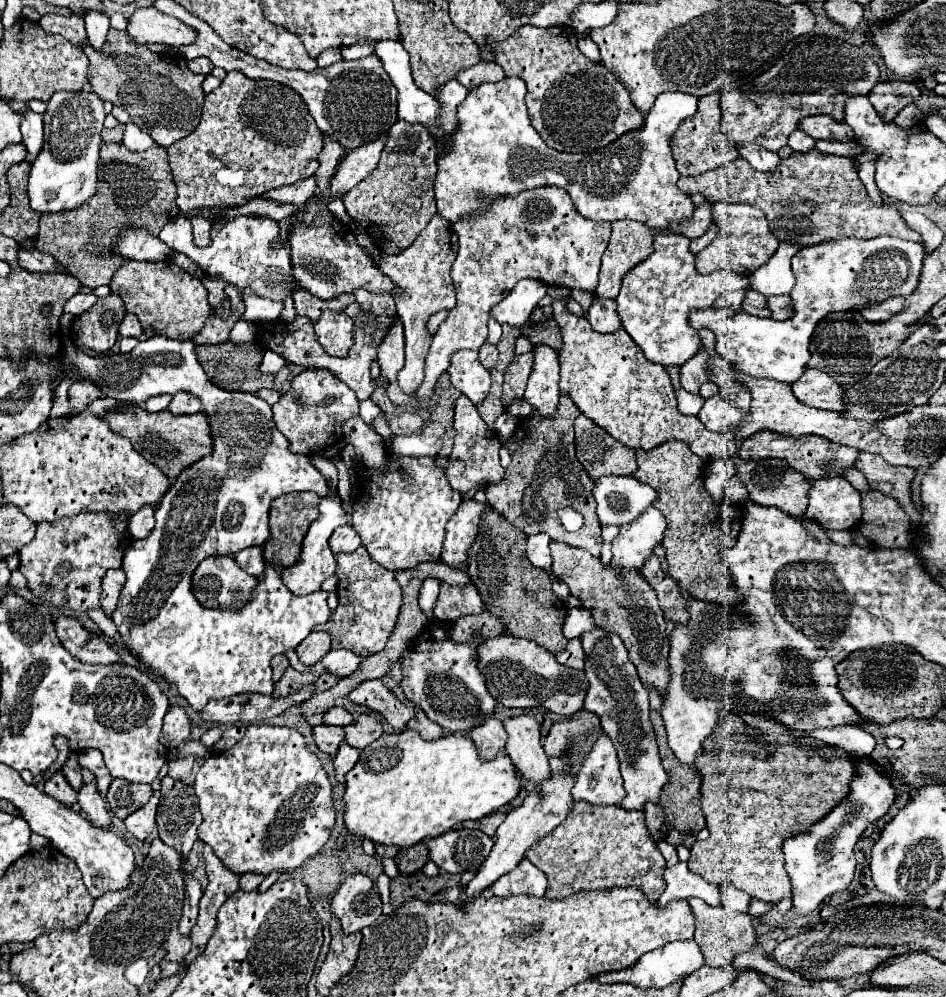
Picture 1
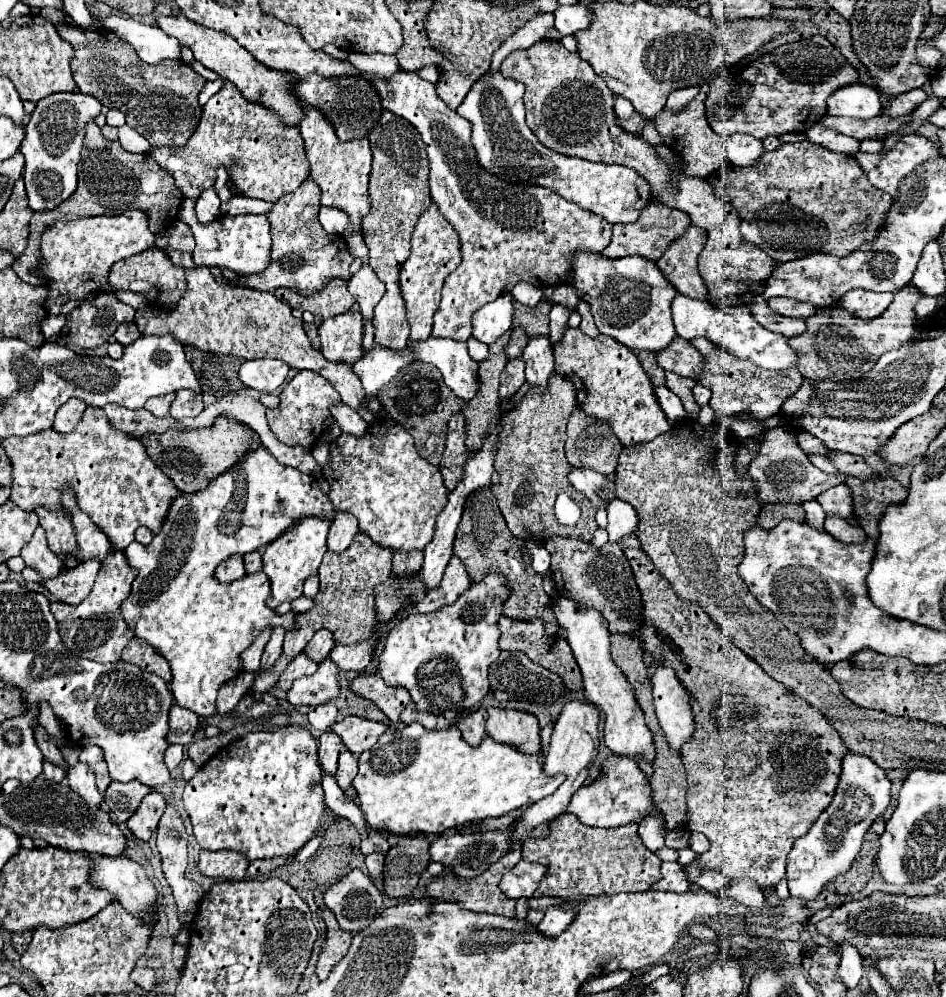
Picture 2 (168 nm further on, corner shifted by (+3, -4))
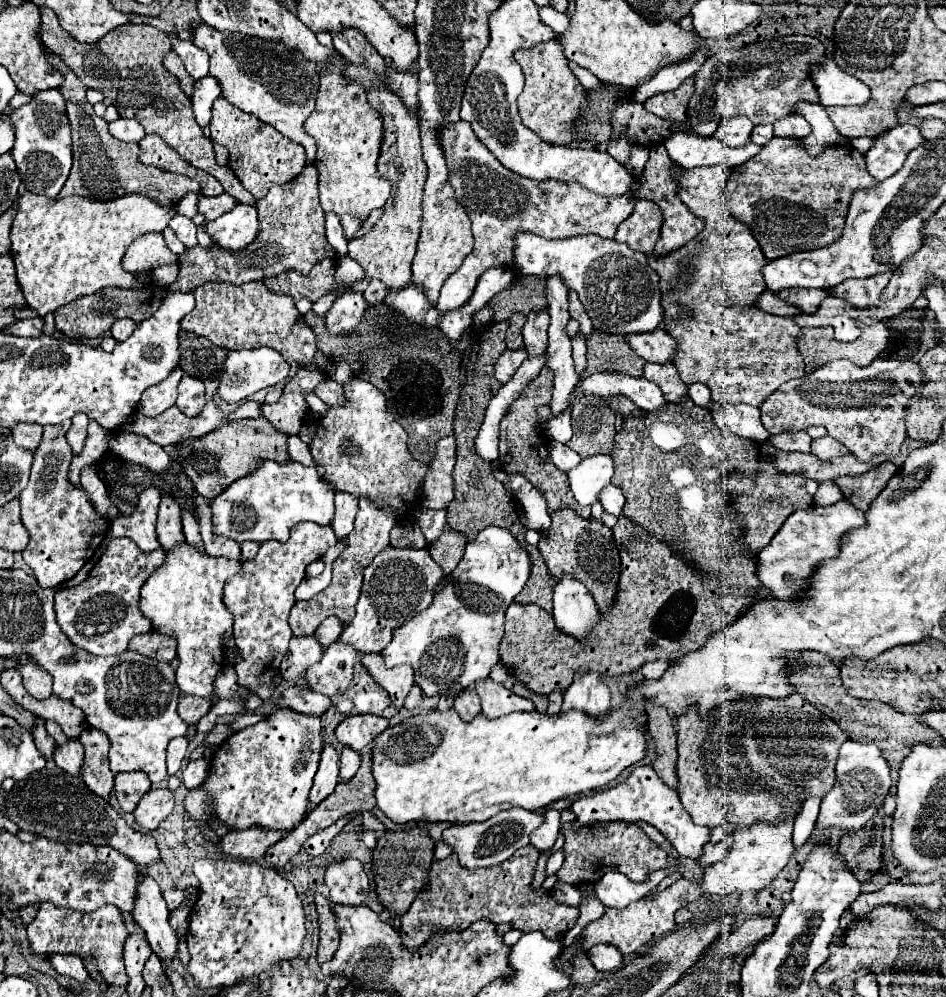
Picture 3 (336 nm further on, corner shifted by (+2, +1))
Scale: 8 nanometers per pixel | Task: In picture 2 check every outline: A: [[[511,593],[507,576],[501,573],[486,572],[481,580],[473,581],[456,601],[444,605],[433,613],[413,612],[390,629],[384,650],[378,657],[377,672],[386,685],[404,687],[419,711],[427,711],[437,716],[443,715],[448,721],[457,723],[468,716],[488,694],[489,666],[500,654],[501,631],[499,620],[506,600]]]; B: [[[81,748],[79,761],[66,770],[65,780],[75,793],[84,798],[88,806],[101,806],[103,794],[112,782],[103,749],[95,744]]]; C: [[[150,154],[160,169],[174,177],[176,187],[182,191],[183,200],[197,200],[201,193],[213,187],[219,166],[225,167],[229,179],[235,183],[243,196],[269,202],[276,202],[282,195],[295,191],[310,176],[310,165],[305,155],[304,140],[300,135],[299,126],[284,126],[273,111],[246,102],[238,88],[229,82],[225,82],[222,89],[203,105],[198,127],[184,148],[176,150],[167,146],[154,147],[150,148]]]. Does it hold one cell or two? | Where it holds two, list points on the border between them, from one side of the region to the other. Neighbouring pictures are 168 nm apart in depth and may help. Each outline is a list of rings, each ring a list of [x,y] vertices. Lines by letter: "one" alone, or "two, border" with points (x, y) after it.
A: one
B: two, border (79, 761), (85, 762), (89, 766), (94, 775), (95, 787), (102, 794)
C: one

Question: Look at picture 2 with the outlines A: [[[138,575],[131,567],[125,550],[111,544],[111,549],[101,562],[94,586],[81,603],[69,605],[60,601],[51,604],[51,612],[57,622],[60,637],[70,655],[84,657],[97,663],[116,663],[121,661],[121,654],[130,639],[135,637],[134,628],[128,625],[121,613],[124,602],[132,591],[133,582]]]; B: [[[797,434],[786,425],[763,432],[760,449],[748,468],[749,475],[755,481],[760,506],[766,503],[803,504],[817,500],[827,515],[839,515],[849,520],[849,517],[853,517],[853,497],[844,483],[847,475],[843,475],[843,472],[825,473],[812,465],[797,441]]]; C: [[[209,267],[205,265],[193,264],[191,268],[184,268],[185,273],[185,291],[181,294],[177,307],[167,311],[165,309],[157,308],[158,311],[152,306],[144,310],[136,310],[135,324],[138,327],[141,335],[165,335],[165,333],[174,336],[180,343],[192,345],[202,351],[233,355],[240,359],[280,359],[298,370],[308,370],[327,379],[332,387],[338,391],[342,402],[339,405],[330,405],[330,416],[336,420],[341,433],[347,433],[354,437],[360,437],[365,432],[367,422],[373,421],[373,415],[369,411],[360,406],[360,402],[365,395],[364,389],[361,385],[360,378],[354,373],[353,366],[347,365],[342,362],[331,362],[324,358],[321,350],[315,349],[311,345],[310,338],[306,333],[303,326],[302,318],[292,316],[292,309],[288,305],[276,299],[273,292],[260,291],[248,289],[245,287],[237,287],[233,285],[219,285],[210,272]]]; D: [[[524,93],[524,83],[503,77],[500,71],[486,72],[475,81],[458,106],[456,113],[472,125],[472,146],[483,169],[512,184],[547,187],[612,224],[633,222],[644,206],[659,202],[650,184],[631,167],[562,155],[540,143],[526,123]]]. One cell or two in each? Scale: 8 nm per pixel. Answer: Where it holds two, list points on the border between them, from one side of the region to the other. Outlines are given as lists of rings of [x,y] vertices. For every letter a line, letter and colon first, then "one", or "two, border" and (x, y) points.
A: one
B: two, border (843, 483), (840, 482), (828, 488), (817, 499)
C: two, border (342, 402), (348, 404), (366, 422)
D: one

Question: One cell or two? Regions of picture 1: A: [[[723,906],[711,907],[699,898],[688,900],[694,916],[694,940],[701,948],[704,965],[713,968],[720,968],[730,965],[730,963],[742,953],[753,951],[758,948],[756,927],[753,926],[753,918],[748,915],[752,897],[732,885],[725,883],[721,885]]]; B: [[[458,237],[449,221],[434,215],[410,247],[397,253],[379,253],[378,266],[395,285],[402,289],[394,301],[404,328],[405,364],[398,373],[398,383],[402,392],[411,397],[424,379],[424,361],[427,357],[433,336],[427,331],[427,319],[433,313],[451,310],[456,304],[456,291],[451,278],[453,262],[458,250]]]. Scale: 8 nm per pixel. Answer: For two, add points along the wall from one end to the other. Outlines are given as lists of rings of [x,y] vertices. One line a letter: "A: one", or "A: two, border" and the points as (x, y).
A: two, border (723, 906), (735, 910), (747, 913)
B: one

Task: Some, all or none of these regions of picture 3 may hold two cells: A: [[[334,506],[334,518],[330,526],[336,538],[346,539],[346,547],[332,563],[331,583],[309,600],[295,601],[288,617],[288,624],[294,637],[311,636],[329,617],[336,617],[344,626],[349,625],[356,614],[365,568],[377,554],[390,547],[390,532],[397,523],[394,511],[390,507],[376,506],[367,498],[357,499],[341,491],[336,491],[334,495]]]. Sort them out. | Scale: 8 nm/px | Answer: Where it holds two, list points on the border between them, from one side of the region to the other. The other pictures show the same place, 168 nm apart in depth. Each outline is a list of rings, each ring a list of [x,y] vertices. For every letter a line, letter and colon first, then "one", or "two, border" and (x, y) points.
A: two, border (358, 499), (353, 527), (346, 538)

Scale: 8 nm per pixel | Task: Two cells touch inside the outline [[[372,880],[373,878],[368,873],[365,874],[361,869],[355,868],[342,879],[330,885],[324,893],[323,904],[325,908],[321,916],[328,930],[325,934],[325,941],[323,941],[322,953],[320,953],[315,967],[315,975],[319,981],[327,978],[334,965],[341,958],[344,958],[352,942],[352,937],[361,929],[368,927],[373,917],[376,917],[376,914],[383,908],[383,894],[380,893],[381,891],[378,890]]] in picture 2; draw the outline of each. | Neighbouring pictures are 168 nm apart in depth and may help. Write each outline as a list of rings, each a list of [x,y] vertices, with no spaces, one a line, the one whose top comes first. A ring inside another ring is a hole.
[[[355,868],[324,893],[325,908],[330,909],[340,927],[353,936],[368,927],[383,908],[383,894],[372,880],[368,873]]]
[[[324,908],[321,916],[328,930],[325,934],[325,941],[323,941],[322,953],[320,953],[318,963],[315,967],[315,975],[319,981],[323,981],[324,978],[327,978],[328,974],[330,974],[334,968],[334,965],[336,965],[341,958],[344,958],[353,937],[349,931],[345,931],[340,927],[336,916],[330,909]]]

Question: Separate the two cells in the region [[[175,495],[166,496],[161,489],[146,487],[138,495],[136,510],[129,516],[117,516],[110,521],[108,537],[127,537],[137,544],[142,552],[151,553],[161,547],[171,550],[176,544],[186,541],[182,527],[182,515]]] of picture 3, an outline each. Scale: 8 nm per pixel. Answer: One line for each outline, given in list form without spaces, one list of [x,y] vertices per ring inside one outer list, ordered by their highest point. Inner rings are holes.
[[[146,487],[138,495],[136,510],[129,516],[117,516],[110,521],[108,537],[127,537],[142,552],[151,553],[160,547],[156,534],[156,521],[162,490]]]
[[[161,493],[156,521],[156,534],[161,548],[171,550],[176,544],[186,541],[182,527],[182,515],[175,495]]]

